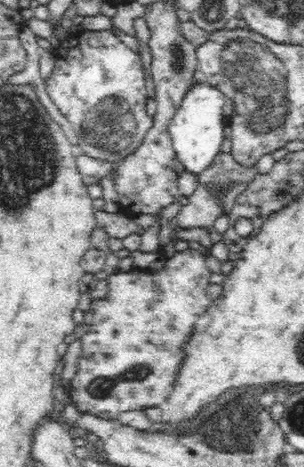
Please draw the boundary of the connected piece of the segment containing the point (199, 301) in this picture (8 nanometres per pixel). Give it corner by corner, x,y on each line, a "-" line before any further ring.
187,248
181,252
175,252
172,257
167,258
167,266
163,272
155,273
139,271
139,273
117,271
108,278
108,292
103,299
90,302
89,330
81,338
81,357
77,361
77,373
69,382
70,394
73,405
83,412
93,412
105,419
118,419
118,415
127,411
142,411
160,404
169,391
169,383
173,383
173,375
177,373
177,363
181,363
181,343
190,336
193,323
211,304
212,299
207,295
207,286
210,284
211,271
207,267
207,256
197,249

